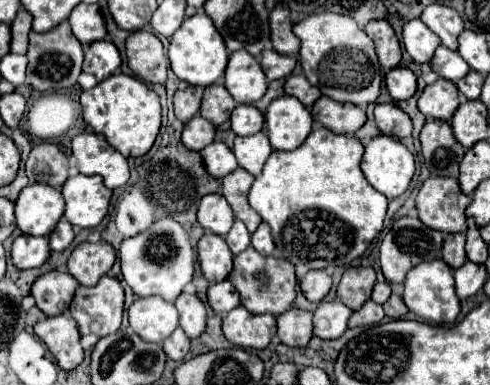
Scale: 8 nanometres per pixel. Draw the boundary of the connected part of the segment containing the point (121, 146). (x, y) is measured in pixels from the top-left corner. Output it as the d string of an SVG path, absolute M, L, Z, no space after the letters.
M113 74L111 78L95 84L81 94L83 120L107 138L107 142L119 150L125 158L145 156L161 128L161 104L159 96L143 80L127 74Z

